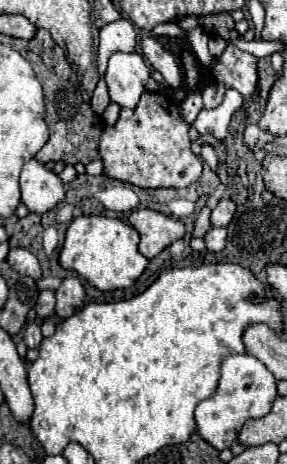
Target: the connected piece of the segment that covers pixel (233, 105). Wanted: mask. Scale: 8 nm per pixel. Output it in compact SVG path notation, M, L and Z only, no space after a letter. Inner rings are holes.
M235 89L225 91L225 101L217 109L203 109L197 119L193 121L193 127L199 133L211 133L219 141L227 141L229 137L229 121L235 111L239 111L243 105L243 97Z

